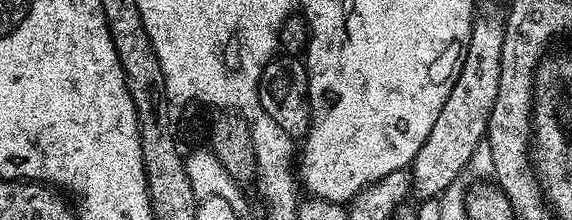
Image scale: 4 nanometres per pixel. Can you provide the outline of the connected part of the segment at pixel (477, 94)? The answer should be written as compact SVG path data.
M478 16L476 20L474 20L471 39L469 40L469 46L467 47L465 58L463 59L463 67L459 71L459 79L455 79L455 87L451 87L451 95L447 95L447 103L443 103L443 111L439 111L439 119L435 119L435 127L431 127L431 135L427 135L423 147L419 147L419 155L415 155L415 159L411 166L411 189L414 194L418 193L418 198L440 198L441 194L447 191L447 187L451 187L451 183L458 180L458 178L468 170L471 155L475 155L475 147L479 147L479 143L486 140L489 132L489 120L491 119L491 107L495 107L495 95L499 95L499 63L501 62L501 52L503 51L504 34L505 23L500 16L498 18Z

